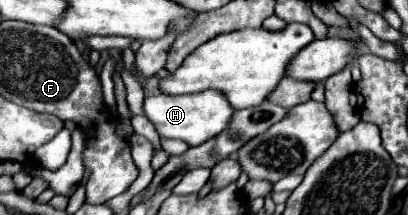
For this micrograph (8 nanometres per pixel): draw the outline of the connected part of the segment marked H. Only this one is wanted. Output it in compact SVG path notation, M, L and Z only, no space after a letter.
M215 89L189 93L189 95L165 95L165 93L153 95L153 97L145 99L143 109L145 109L147 119L153 121L155 129L161 137L181 139L189 147L201 145L201 143L209 141L211 137L219 135L223 129L227 129L227 125L233 117L233 107L227 101L225 93L215 91Z

